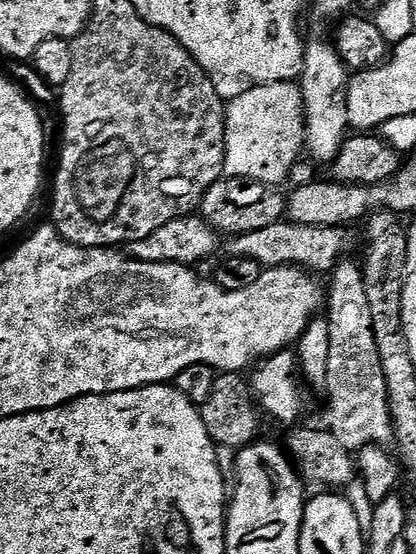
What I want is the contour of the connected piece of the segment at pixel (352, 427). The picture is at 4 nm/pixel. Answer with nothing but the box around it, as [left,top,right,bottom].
[323,260,393,452]

